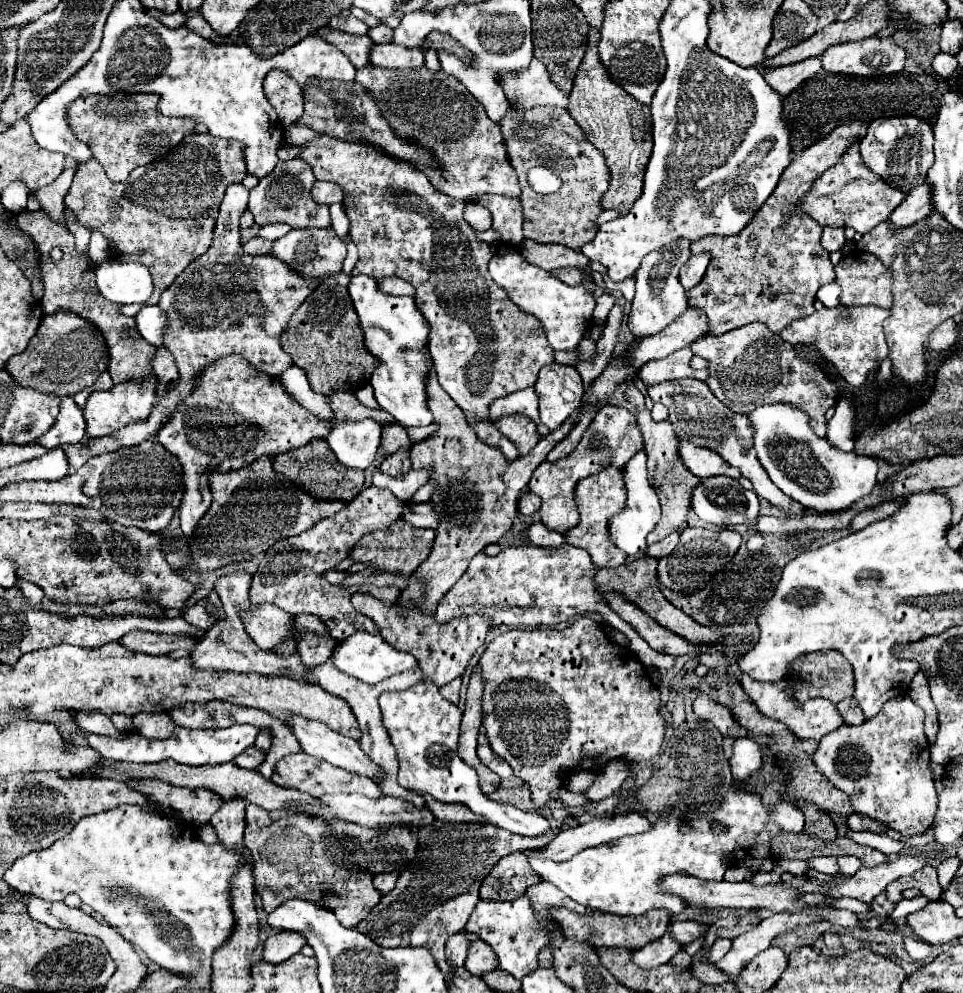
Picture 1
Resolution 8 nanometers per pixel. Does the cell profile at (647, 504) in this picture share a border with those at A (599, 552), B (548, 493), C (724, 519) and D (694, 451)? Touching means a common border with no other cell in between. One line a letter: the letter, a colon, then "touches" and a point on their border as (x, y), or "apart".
A: touches (619, 513)
B: touches (632, 457)
C: apart
D: apart

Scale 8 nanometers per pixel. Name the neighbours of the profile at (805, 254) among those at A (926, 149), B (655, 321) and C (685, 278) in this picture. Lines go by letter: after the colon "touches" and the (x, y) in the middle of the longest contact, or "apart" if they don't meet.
A: touches (864, 132)
B: touches (686, 298)
C: touches (705, 269)

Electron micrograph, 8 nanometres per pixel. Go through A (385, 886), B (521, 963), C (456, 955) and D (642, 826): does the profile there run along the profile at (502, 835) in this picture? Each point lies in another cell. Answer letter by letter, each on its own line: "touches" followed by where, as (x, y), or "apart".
A: touches (394, 886)
B: touches (470, 914)
C: touches (443, 948)
D: touches (546, 844)

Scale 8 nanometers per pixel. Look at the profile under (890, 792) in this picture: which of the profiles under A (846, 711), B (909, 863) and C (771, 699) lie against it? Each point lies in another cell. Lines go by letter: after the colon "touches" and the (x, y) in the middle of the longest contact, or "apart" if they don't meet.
A: touches (854, 724)
B: apart
C: touches (830, 732)

